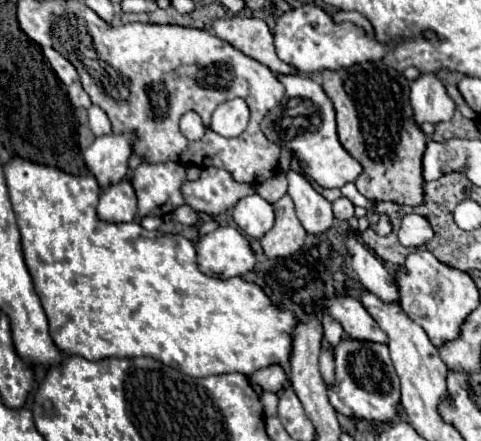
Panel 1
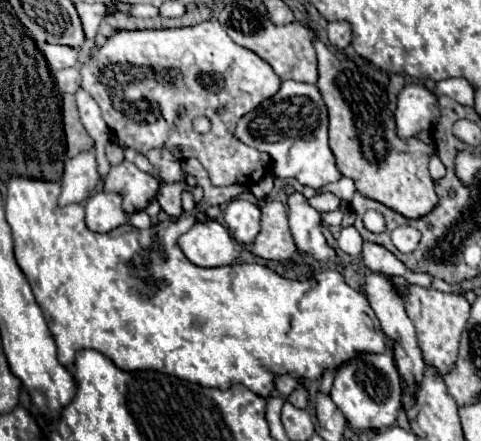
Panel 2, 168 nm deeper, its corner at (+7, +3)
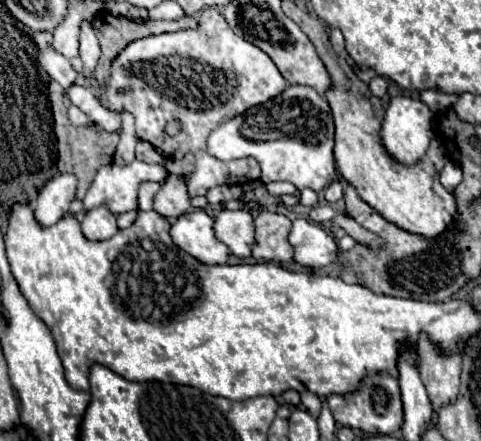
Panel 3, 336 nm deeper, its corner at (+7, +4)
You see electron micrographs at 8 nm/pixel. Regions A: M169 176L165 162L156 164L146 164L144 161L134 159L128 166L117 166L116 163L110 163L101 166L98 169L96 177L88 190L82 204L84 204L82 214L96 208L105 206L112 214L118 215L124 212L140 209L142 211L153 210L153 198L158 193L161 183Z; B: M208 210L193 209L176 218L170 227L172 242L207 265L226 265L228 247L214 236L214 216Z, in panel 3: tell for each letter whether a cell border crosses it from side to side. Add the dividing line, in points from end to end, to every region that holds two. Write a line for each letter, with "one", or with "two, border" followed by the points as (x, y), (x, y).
A: two, border (160, 183), (144, 180), (139, 185), (136, 194), (138, 208)
B: one

